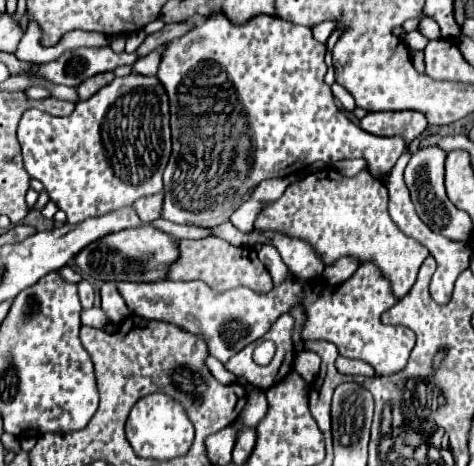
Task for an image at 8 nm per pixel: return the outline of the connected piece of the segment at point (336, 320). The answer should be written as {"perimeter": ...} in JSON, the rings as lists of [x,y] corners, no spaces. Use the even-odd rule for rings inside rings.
{"perimeter":[[[361,262],[355,274],[337,286],[327,284],[323,278],[303,280],[289,272],[285,282],[267,294],[257,294],[247,288],[215,292],[201,280],[165,280],[153,284],[119,282],[117,288],[123,294],[131,314],[145,320],[169,322],[195,334],[197,338],[205,340],[209,354],[223,364],[247,344],[259,340],[281,314],[291,312],[295,306],[301,306],[305,312],[301,334],[303,340],[327,340],[337,346],[341,356],[359,358],[371,364],[377,374],[399,372],[407,364],[415,346],[413,330],[405,326],[385,326],[379,320],[385,310],[397,304],[397,298],[393,296],[391,282],[379,268],[375,268],[373,262]]]}

